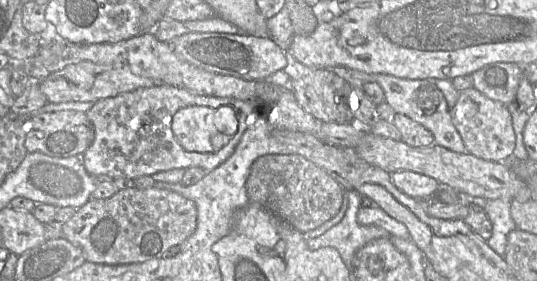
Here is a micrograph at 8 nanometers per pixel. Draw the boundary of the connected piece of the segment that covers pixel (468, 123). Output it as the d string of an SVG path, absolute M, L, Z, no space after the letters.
M471 87L460 92L455 107L451 109L451 115L469 154L493 162L511 159L515 148L515 133L507 105L494 101Z

